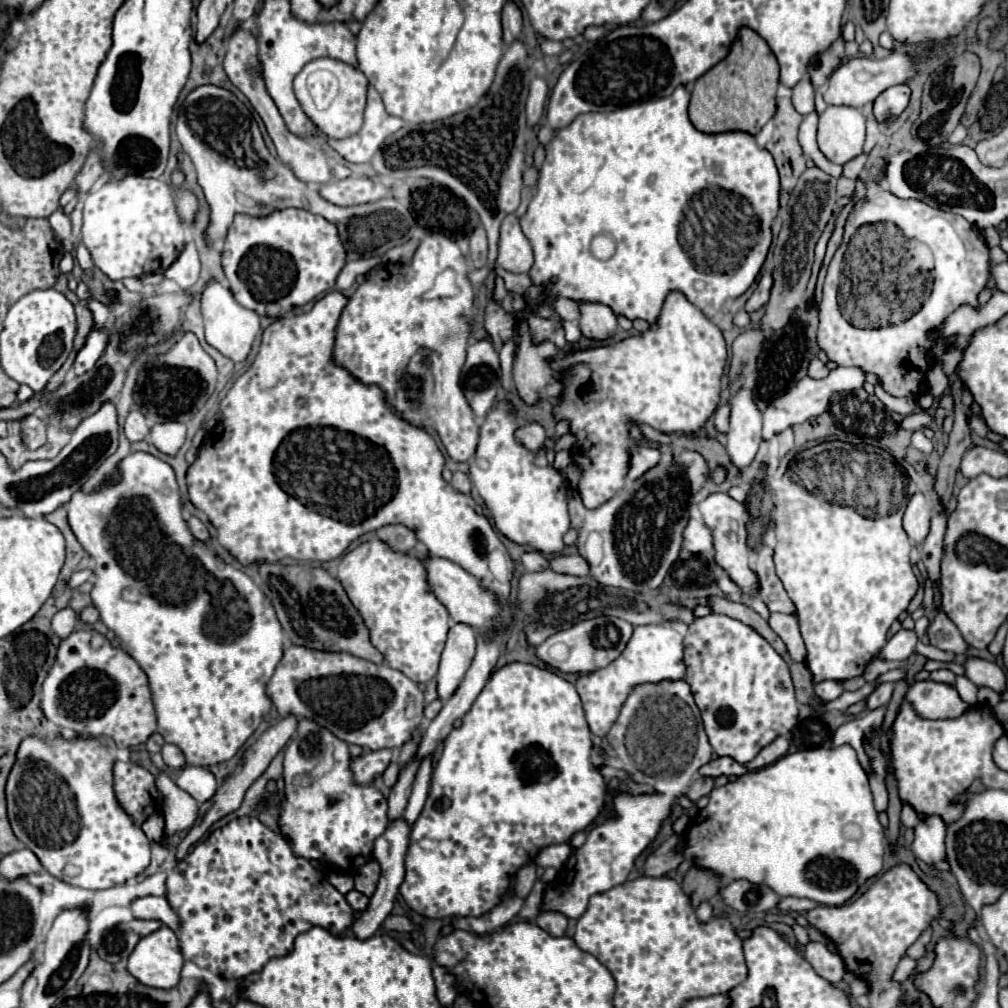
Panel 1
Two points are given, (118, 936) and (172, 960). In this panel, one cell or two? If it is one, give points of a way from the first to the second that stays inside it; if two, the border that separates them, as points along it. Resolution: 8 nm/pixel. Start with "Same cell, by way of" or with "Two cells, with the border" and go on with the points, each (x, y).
Two cells, with the border (128, 960), (137, 943), (143, 937), (163, 927), (164, 924)

